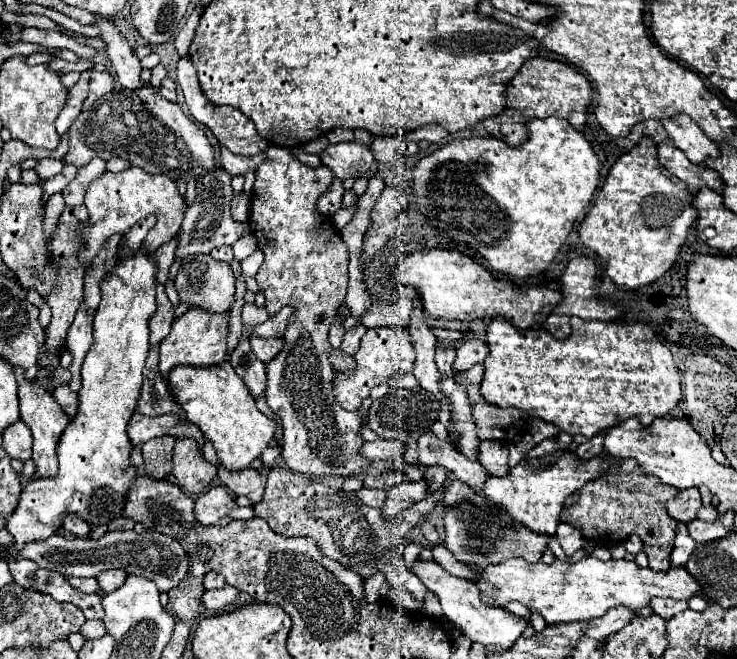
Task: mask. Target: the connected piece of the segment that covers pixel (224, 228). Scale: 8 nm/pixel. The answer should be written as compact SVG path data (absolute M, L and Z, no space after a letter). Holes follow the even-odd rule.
M217 167L211 171L211 175L205 175L201 183L197 183L197 199L195 205L191 205L185 213L181 231L177 233L177 249L175 249L175 259L185 257L185 255L195 255L195 253L211 253L215 247L223 245L233 245L239 237L251 233L251 227L247 223L239 223L231 217L229 213L229 201L231 195L219 195L219 187L229 187L231 185L231 175L225 173L223 167ZM215 201L215 205L213 205ZM221 205L221 207L217 207Z

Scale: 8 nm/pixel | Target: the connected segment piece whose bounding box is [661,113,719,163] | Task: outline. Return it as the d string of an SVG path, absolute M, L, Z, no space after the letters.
M677 113L671 119L661 119L661 125L665 127L671 143L681 149L691 163L703 163L707 157L719 155L717 143L703 135L703 131L695 121L689 119L689 115Z

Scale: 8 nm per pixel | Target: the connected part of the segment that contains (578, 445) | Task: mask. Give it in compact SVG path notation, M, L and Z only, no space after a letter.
M603 433L595 435L595 437L591 437L591 439L581 437L581 435L575 435L569 449L575 451L575 455L577 455L581 461L591 461L593 457L597 457L597 455L603 453Z

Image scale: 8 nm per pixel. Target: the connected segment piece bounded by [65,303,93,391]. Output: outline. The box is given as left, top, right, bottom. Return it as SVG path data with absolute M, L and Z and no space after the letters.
M83 303L75 315L73 325L67 331L67 349L73 355L73 363L69 367L71 371L71 389L79 391L81 389L81 361L87 355L91 343L93 343L93 333L91 333L91 325L93 325L93 315L83 315Z

